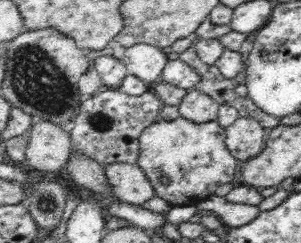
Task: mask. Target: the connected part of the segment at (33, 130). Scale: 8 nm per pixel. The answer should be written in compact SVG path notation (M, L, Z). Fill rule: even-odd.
M39 121L31 125L27 140L27 162L41 172L57 172L71 158L73 144L68 128Z

